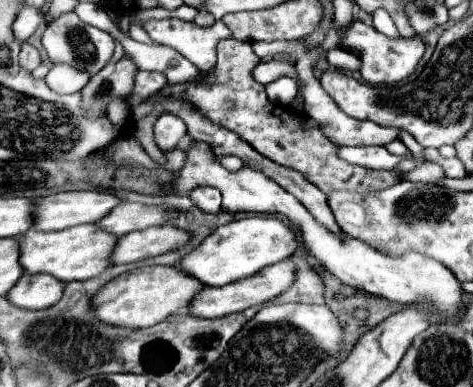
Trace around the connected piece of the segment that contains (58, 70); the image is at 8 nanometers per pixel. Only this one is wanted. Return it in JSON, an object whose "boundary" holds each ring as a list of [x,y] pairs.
{"boundary":[[[57,64],[49,70],[49,74],[45,76],[45,82],[53,92],[71,94],[71,92],[79,92],[89,82],[89,76],[67,64]]]}

